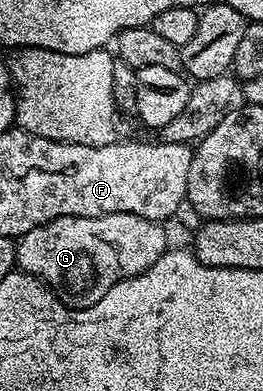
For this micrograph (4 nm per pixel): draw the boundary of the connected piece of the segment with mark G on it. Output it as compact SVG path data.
M110 213L102 217L58 217L49 223L38 225L19 236L16 244L16 267L29 272L55 289L60 298L70 307L89 307L102 297L118 281L141 275L164 251L169 250L168 235L164 232L163 222L155 223L146 217L138 217L134 213Z

